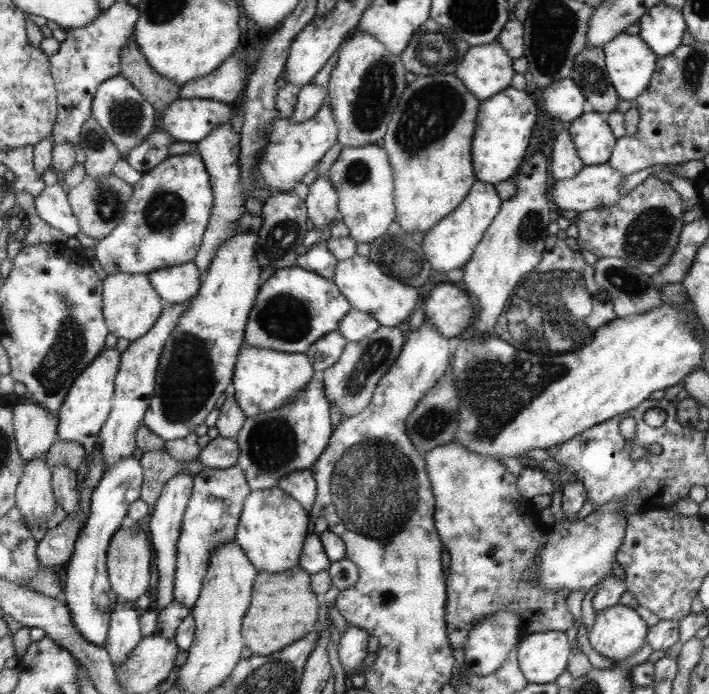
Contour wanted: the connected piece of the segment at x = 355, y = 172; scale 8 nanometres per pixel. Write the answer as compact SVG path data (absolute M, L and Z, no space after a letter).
M376 143L358 147L346 146L340 151L338 158L327 172L327 177L336 191L338 210L341 219L348 227L349 236L356 240L356 243L367 244L375 242L376 239L384 238L390 224L396 218L394 171L387 151Z

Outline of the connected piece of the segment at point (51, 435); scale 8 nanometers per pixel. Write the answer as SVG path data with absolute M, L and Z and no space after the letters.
M19 399L14 405L15 439L28 461L45 458L58 437L57 426L57 416L37 402Z

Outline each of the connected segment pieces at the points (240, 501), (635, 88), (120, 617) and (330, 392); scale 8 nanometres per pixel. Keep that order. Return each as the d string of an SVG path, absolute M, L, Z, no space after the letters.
M237 464L220 470L203 467L194 477L194 489L183 518L179 536L177 565L175 572L175 600L191 609L202 596L203 582L212 553L221 545L235 540L243 515L244 501L251 494L246 473Z
M625 31L619 34L619 37L608 42L603 48L605 52L605 65L611 85L614 86L619 98L634 102L647 88L651 78L658 68L659 57L655 54L644 40Z
M118 601L111 614L111 628L106 642L106 649L113 666L119 667L142 637L136 608Z
M398 326L378 327L358 342L347 342L336 364L322 374L327 398L338 406L341 418L360 414L371 402L380 380L390 371L406 340L406 331Z

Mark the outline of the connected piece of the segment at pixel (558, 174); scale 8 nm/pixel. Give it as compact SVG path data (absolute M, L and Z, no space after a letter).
M562 129L556 136L552 148L551 171L554 180L568 180L574 178L584 167L578 156L568 129Z

